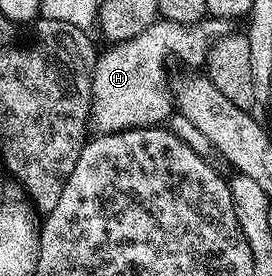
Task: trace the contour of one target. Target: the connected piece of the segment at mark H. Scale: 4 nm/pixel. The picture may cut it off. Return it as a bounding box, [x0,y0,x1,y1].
[88,19,228,134]

